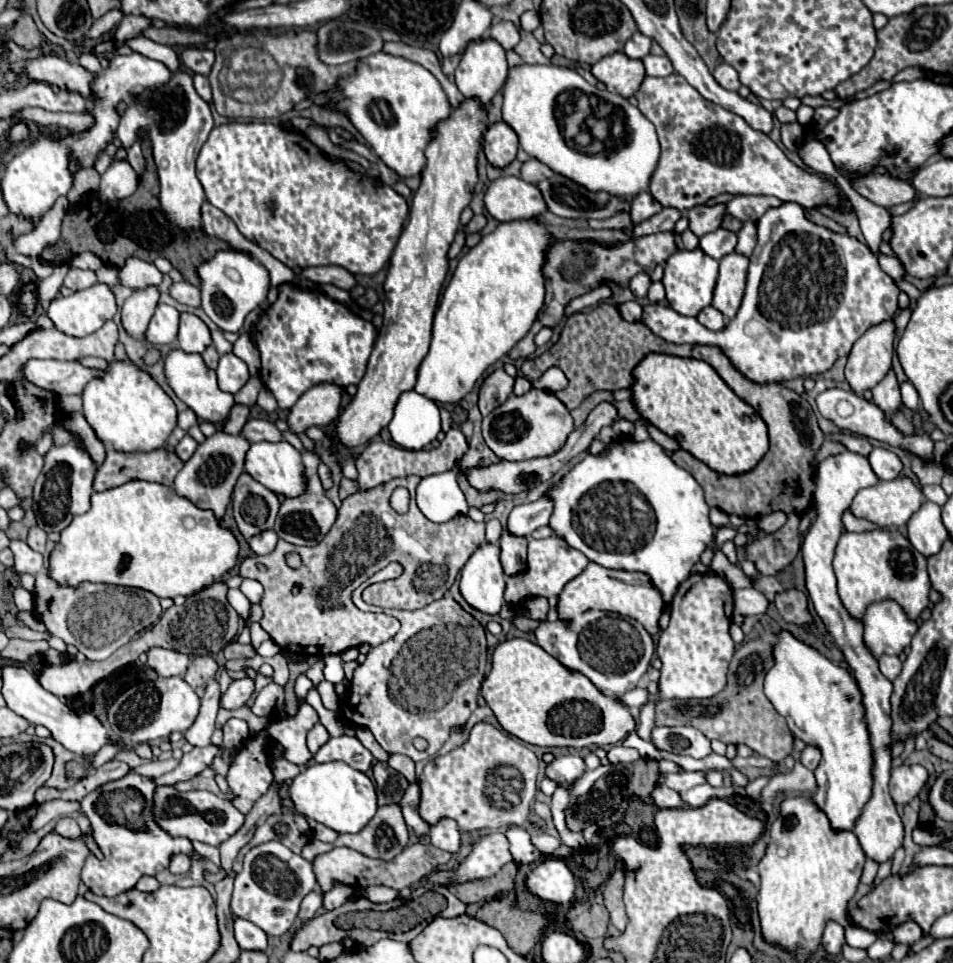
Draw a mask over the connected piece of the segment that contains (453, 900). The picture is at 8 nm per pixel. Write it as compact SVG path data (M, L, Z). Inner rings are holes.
M439 886L439 893L444 894L447 900L447 906L440 913L445 918L453 918L466 913L466 905L455 897L446 886Z

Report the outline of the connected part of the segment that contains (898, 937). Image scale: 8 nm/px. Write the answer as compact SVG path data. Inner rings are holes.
M905 921L905 925L897 925L897 929L893 929L893 935L897 943L907 943L907 945L913 945L923 937L921 927L915 921Z

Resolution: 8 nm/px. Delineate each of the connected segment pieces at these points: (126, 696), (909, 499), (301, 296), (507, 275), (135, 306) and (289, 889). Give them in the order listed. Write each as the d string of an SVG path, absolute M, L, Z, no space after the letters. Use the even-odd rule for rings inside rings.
M159 677L155 681L141 681L125 689L109 707L109 731L131 743L167 739L173 731L185 731L193 725L199 713L199 697L183 677Z
M897 477L893 481L879 481L873 487L861 489L849 511L855 517L863 517L879 527L899 527L921 507L921 487L909 477Z
M281 283L277 289L279 289L279 297L263 313L261 321L255 325L253 337L255 337L255 343L261 353L259 377L261 377L263 385L275 395L279 407L291 409L307 389L311 389L319 383L335 383L341 389L347 389L349 385L357 385L365 375L367 359L369 359L375 339L379 335L375 325L371 321L361 319L353 311L349 311L343 303L329 299L321 291L301 289L295 283Z
M533 219L501 223L493 233L485 235L459 259L457 269L453 271L453 277L445 287L439 307L435 311L431 347L417 371L417 393L425 395L435 403L459 403L471 393L473 385L485 373L485 369L499 361L503 355L507 355L513 345L527 335L543 305L545 285L541 269L545 263L545 249L551 241L553 235L547 231L547 227Z
M147 287L143 291L133 291L133 295L125 301L121 309L121 323L129 337L145 339L145 329L153 317L157 299L159 299L159 289Z
M269 841L253 847L245 855L243 869L235 875L231 911L237 917L255 923L265 933L279 937L293 927L303 897L313 889L317 889L317 879L311 861L293 853L279 841Z

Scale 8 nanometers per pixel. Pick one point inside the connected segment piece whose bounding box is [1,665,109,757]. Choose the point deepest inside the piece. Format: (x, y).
(83, 734)

